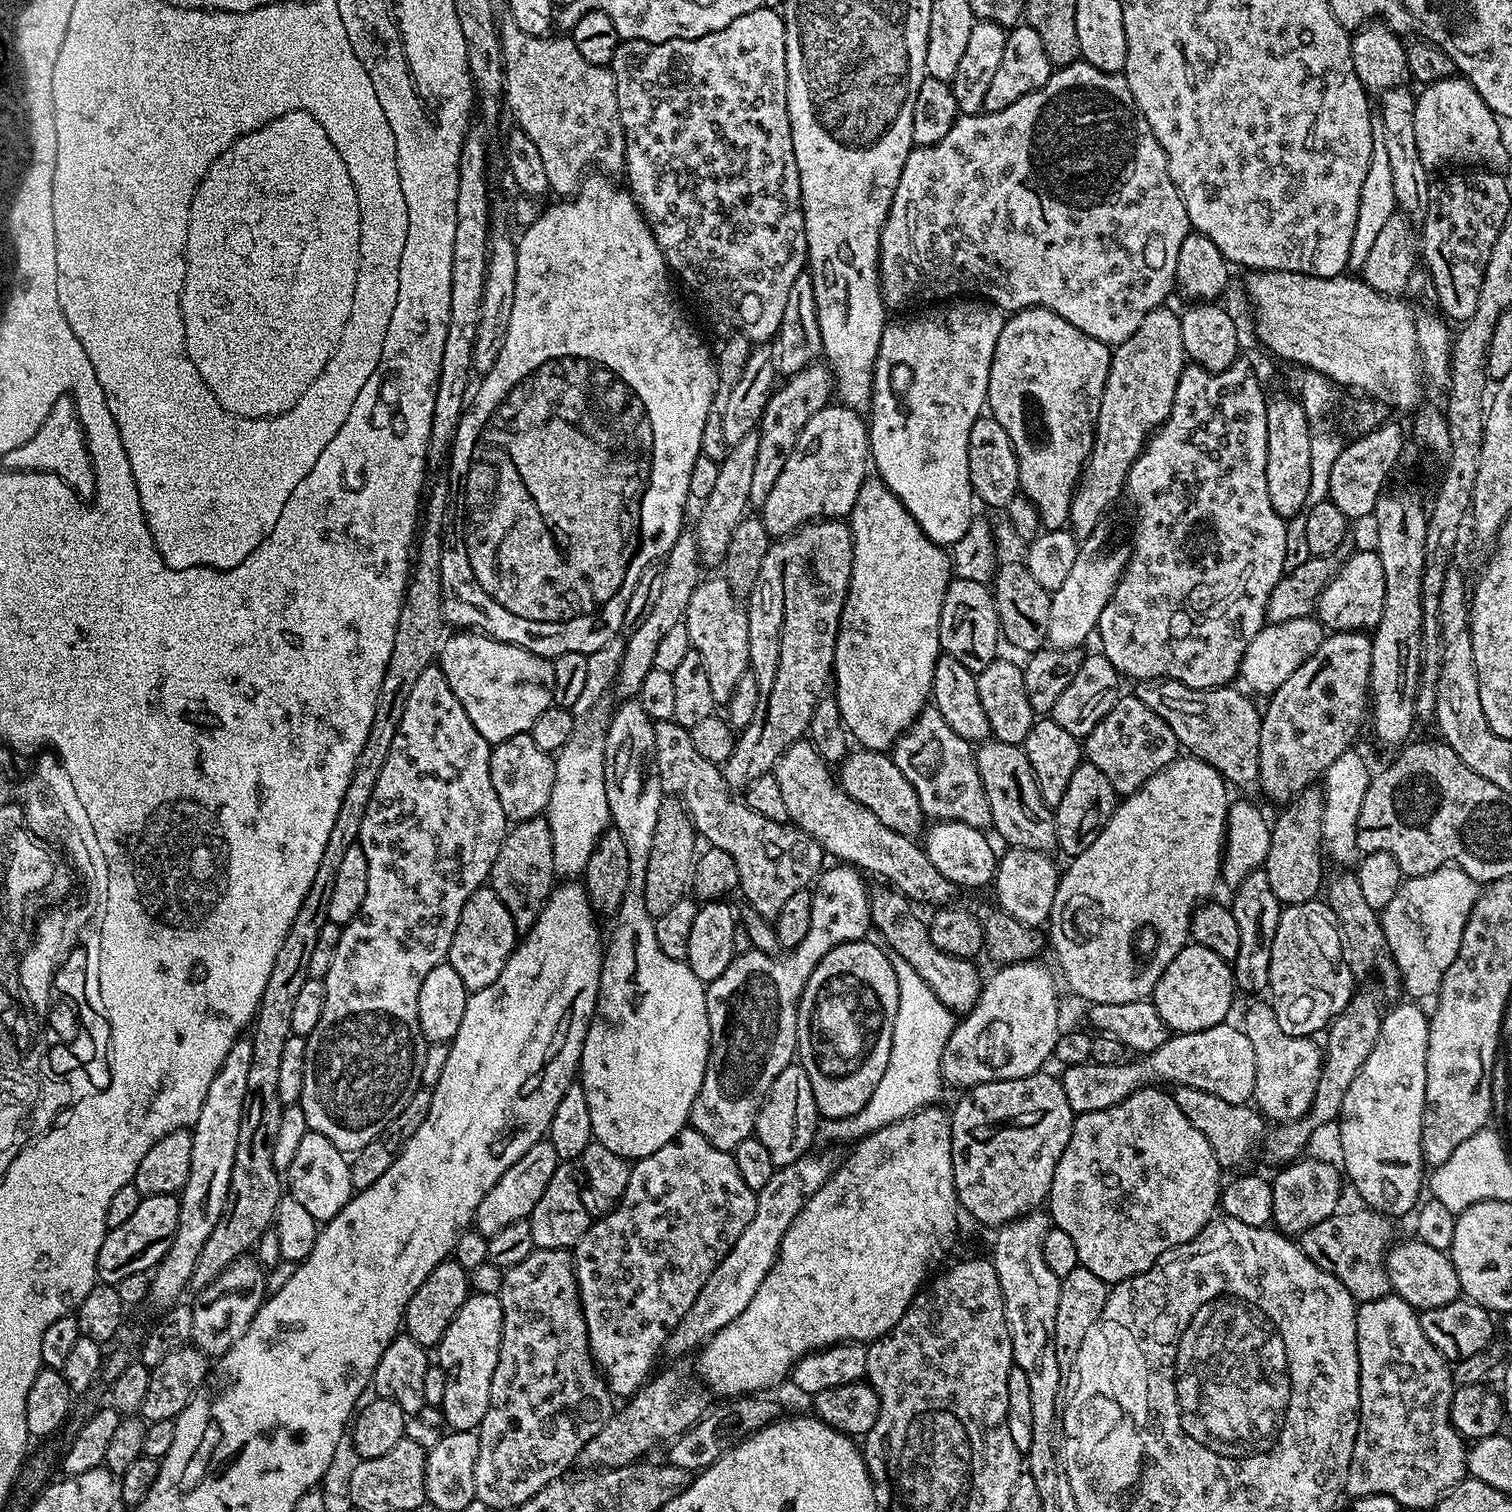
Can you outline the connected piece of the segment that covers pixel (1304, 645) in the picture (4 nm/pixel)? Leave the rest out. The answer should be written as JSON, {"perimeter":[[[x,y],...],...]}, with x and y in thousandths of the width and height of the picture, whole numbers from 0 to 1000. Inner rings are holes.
{"perimeter":[[[870,407],[856,409],[848,413],[837,412],[829,425],[824,427],[824,433],[820,438],[819,447],[821,450],[823,449],[822,454],[835,459],[844,458],[845,454],[848,454],[848,451],[851,451],[851,448],[853,448],[853,446],[856,446],[856,443],[858,443],[872,427],[874,427],[876,420],[877,416]]]}

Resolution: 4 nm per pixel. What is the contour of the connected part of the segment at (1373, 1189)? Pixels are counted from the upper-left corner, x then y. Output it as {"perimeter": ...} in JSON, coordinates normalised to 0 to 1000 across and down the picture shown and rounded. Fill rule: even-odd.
{"perimeter":[[[931,663],[934,664],[923,664],[913,671],[911,689],[909,689],[906,700],[901,702],[901,708],[898,708],[896,716],[893,716],[893,721],[890,721],[890,726],[888,726],[888,734],[885,739],[886,765],[889,767],[888,775],[891,782],[892,780],[897,785],[897,790],[902,793],[900,794],[908,802],[913,802],[919,806],[929,804],[931,801],[932,804],[940,793],[939,786],[940,788],[943,783],[940,739],[943,731],[943,694],[946,672],[937,665],[938,663]]]}

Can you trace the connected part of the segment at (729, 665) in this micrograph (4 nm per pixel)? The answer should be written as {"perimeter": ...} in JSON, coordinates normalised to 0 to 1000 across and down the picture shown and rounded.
{"perimeter":[[[478,380],[464,383],[462,388],[456,396],[456,401],[454,403],[452,412],[456,417],[458,431],[464,435],[464,440],[467,440],[467,446],[470,450],[470,456],[472,459],[472,464],[475,467],[481,466],[485,459],[485,454],[488,454],[488,448],[496,443],[495,433],[496,433],[496,417],[495,416],[495,403],[488,397],[487,392],[483,390],[481,383]]]}

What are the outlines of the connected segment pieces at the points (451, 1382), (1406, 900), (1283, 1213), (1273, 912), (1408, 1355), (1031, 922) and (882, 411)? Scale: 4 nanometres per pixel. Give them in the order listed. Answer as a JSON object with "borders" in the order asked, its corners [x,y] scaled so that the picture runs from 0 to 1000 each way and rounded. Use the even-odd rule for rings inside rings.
{"borders":[[[[312,854],[306,861],[306,866],[300,869],[300,874],[295,877],[295,882],[290,890],[290,901],[295,909],[295,922],[292,933],[296,938],[296,944],[300,947],[317,945],[324,927],[324,914],[329,901],[332,882],[332,864],[330,857]]],[[[956,573],[945,579],[929,581],[927,589],[922,591],[919,599],[914,601],[918,629],[926,641],[928,655],[934,658],[932,659],[947,660],[952,655],[954,647],[959,642],[964,626],[967,626],[967,615],[970,615],[972,602],[979,589],[979,585],[972,578],[962,573]]],[[[858,767],[851,771],[847,772],[845,778],[841,778],[841,789],[843,790],[843,800],[841,801],[841,810],[844,814],[849,815],[850,817],[854,819],[863,815],[866,811],[872,811],[877,806],[884,804],[886,796],[886,780],[888,783],[888,775],[886,772],[878,770],[876,767]]],[[[835,575],[828,577],[816,588],[816,592],[813,600],[816,610],[819,610],[819,634],[813,638],[815,647],[819,655],[820,653],[823,656],[837,655],[840,647],[840,628],[845,615],[848,599],[843,589],[840,589],[840,581],[837,581]]],[[[919,856],[911,860],[903,860],[897,866],[897,887],[898,888],[898,903],[899,904],[899,942],[896,954],[896,962],[893,967],[892,977],[889,981],[889,986],[892,990],[903,989],[903,988],[919,988],[922,993],[925,993],[927,998],[944,997],[949,998],[953,989],[964,980],[967,980],[972,976],[971,958],[970,953],[963,944],[959,940],[959,930],[962,913],[960,911],[961,903],[957,898],[943,885],[943,882],[939,876],[938,868],[931,862],[927,858]]],[[[667,560],[664,566],[661,567],[659,573],[659,595],[661,603],[671,606],[673,610],[680,612],[681,614],[687,614],[694,610],[697,591],[701,583],[702,577],[698,577],[698,571],[692,563],[684,562],[675,562]]],[[[648,197],[640,198],[643,198],[630,198],[614,203],[614,206],[585,214],[579,243],[577,245],[577,278],[575,275],[574,284],[576,306],[579,312],[582,312],[581,317],[599,335],[610,352],[622,361],[632,360],[644,342],[640,302],[642,282],[651,272],[657,229],[665,211],[658,201]]]]}

